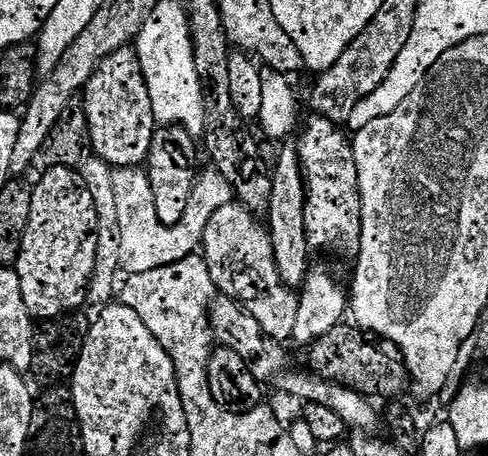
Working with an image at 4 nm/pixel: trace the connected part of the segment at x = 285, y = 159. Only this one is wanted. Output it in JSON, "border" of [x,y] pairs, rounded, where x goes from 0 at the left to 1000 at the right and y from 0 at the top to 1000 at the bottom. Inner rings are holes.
{"border":[[[578,320],[568,360],[557,371],[557,421],[547,463],[547,502],[555,511],[566,579],[582,621],[605,636],[619,629],[633,603],[631,561],[637,546],[629,533],[623,482],[625,404],[619,364],[613,360],[613,331],[607,322]]]}

